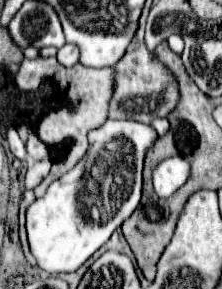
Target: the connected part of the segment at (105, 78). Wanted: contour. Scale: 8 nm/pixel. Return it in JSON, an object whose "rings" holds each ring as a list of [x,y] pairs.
{"rings":[[[77,64],[77,66],[73,66],[73,68],[67,68],[65,82],[67,82],[67,102],[69,102],[69,104],[67,104],[65,108],[54,109],[45,114],[36,127],[36,132],[45,144],[47,144],[47,142],[51,142],[51,144],[57,142],[55,146],[59,146],[59,144],[63,144],[63,142],[69,142],[69,158],[59,158],[59,162],[52,162],[51,160],[51,166],[53,164],[53,168],[49,168],[49,172],[51,169],[51,174],[35,188],[35,194],[37,194],[37,196],[43,196],[45,190],[49,188],[49,184],[55,182],[55,178],[59,178],[59,176],[63,176],[65,172],[69,172],[69,170],[85,156],[89,130],[101,126],[101,124],[107,120],[107,106],[111,104],[111,96],[113,96],[113,92],[115,92],[115,70],[113,70],[113,68],[87,68],[87,66],[83,66],[83,64]]]}

